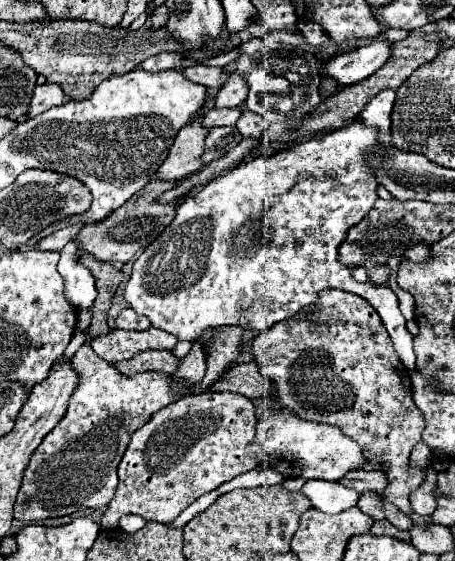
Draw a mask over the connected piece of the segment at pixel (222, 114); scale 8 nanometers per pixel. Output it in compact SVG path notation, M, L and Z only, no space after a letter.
M210 109L202 115L202 123L204 127L212 129L212 127L222 127L222 125L236 125L236 121L240 119L240 109Z

